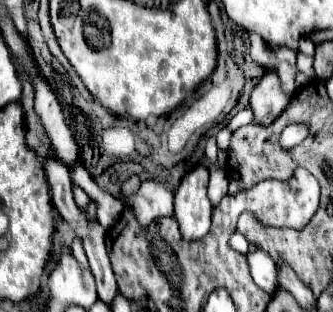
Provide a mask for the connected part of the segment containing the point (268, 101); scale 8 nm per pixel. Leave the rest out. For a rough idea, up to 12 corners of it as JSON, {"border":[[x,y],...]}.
{"border":[[268,71],[250,95],[254,123],[270,125],[286,109],[278,73]]}

